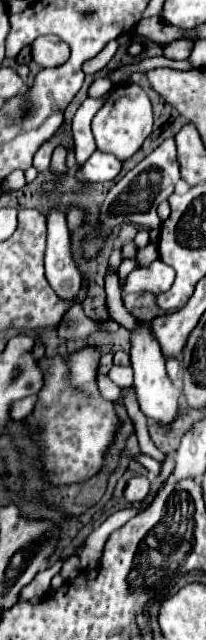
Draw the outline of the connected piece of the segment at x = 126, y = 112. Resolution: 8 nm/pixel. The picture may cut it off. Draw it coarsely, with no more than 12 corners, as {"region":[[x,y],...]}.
{"region":[[114,85],[92,119],[98,151],[130,159],[152,133],[152,103]]}

